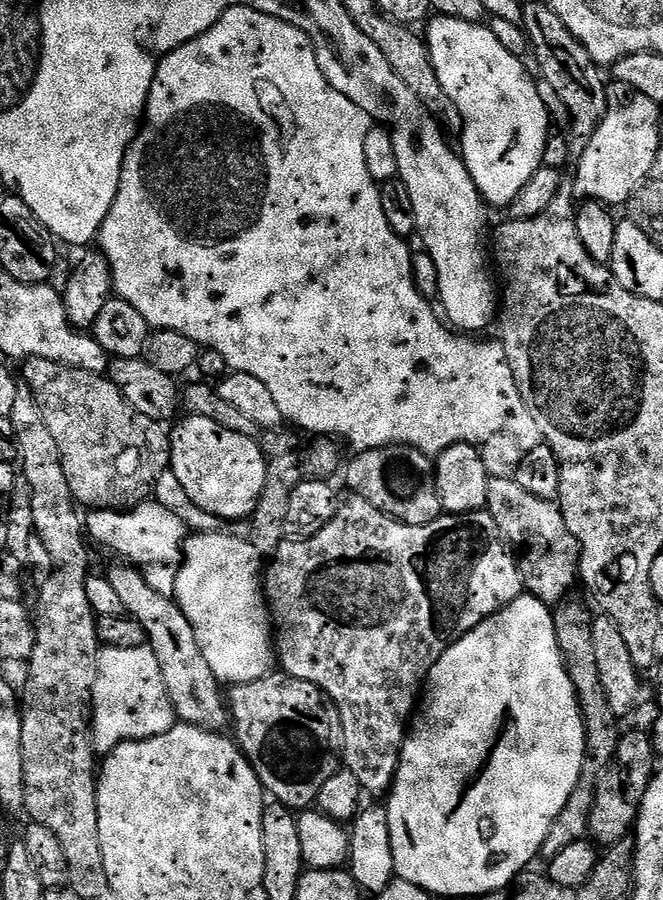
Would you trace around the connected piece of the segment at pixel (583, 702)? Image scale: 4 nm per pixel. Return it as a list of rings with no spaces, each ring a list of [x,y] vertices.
[[[573,598],[565,599],[552,608],[554,618],[554,638],[558,638],[558,650],[562,654],[562,662],[566,674],[576,691],[576,701],[580,707],[580,717],[584,719],[584,765],[580,771],[578,782],[566,802],[562,806],[562,814],[554,818],[554,826],[550,826],[550,834],[546,834],[546,842],[542,842],[540,856],[545,861],[554,858],[554,854],[566,850],[573,842],[588,836],[590,810],[594,806],[596,780],[601,772],[608,767],[612,755],[620,744],[622,735],[621,721],[610,710],[610,702],[606,702],[606,690],[602,690],[602,678],[598,674],[598,661],[594,651],[594,630],[592,629],[593,613],[588,613],[584,604],[579,604]]]

